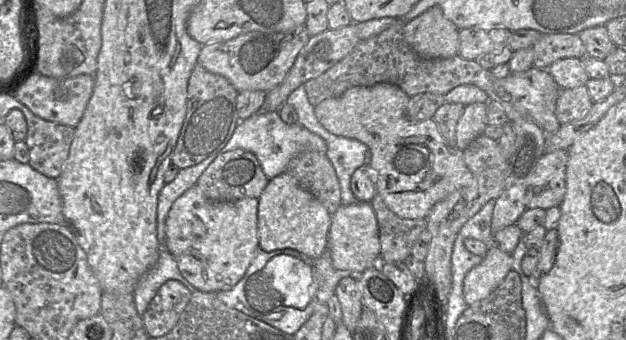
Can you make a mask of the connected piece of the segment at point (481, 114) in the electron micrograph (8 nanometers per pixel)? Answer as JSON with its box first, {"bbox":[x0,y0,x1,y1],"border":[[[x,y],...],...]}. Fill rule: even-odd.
{"bbox":[455,103,487,151],"border":[[[473,103],[466,105],[456,126],[455,147],[461,151],[478,136],[483,135],[487,126],[487,104]]]}

